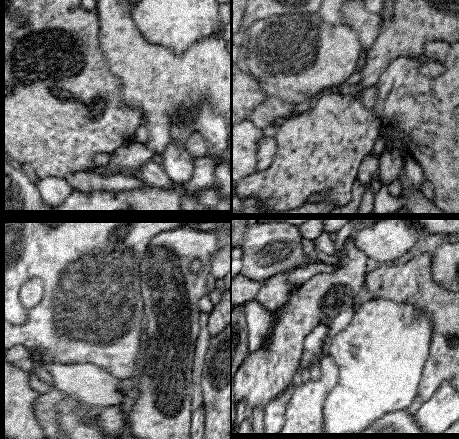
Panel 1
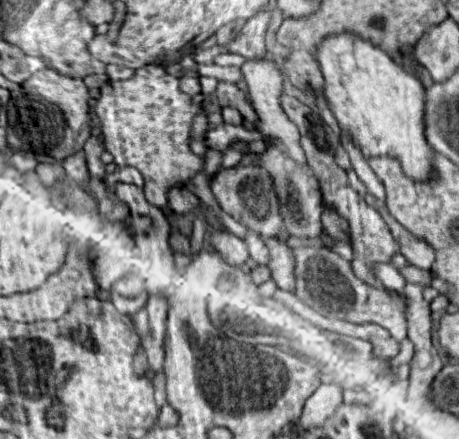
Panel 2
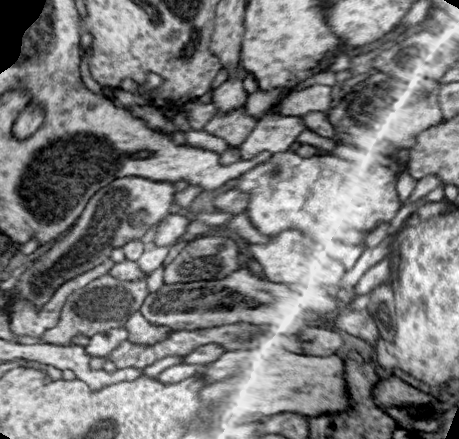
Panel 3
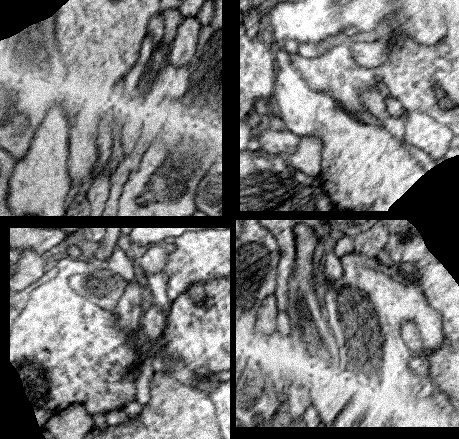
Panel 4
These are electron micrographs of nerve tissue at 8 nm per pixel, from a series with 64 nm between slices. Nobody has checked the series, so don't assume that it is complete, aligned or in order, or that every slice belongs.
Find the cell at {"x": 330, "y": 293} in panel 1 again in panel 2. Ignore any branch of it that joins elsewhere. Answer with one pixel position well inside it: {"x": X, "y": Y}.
{"x": 375, "y": 246}

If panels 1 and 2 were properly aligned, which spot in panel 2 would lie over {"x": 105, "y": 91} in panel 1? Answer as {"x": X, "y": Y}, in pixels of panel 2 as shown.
{"x": 77, "y": 332}

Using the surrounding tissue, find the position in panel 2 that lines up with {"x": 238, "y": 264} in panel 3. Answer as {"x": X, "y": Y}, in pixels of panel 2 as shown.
{"x": 239, "y": 169}

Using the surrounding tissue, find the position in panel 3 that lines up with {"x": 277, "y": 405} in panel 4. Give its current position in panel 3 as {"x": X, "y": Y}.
{"x": 194, "y": 238}

